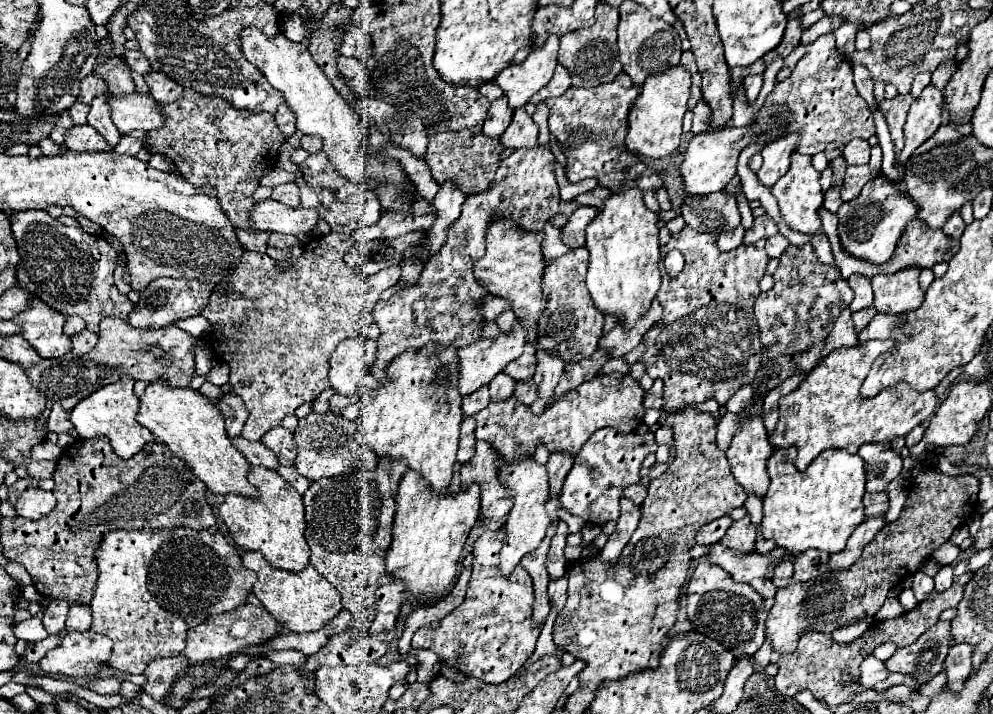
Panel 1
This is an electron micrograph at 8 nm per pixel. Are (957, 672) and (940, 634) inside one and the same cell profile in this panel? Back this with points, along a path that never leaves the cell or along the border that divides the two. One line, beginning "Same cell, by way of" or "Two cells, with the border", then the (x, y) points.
Two cells, with the border (943, 669), (946, 656), (948, 655), (950, 648), (955, 643)

